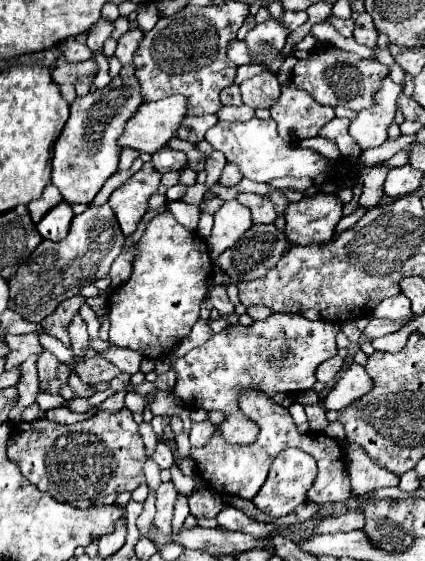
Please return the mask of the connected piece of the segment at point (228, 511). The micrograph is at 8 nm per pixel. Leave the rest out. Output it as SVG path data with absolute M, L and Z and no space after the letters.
M226 507L224 511L218 513L218 525L226 527L230 531L240 531L240 533L248 533L252 537L270 537L276 531L284 531L284 527L272 525L272 523L258 523L252 517L244 515L240 509L236 507Z

